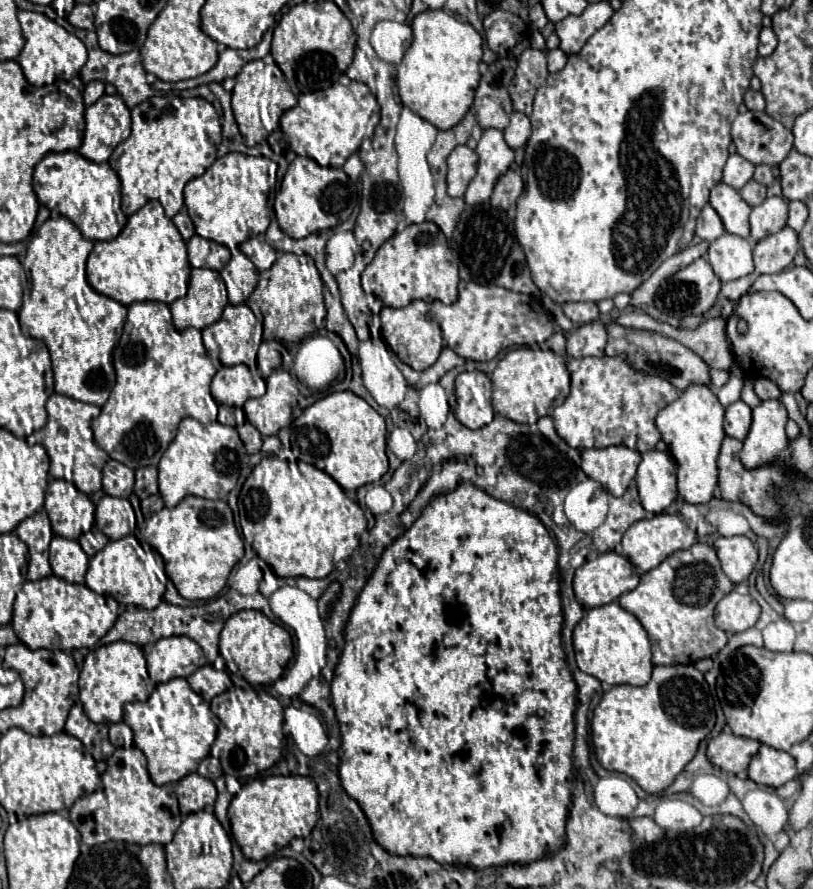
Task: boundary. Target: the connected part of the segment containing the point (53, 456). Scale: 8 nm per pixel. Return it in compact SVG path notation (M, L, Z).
M54 393L48 399L46 409L48 409L46 427L31 434L27 438L27 443L44 445L50 457L50 475L54 479L70 481L86 495L102 489L102 465L108 461L108 455L94 443L92 437L92 421L100 415L100 407Z

